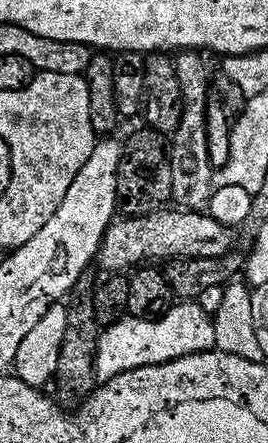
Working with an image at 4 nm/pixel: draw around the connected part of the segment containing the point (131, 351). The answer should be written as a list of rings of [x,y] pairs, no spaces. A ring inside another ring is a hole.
[[[180,302],[168,309],[163,316],[155,320],[138,320],[125,318],[116,324],[103,329],[96,355],[96,379],[100,384],[109,384],[114,378],[126,374],[130,370],[138,370],[146,366],[158,366],[166,362],[174,362],[178,358],[193,356],[199,352],[210,352],[216,347],[214,342],[213,313],[208,312],[196,302]]]

